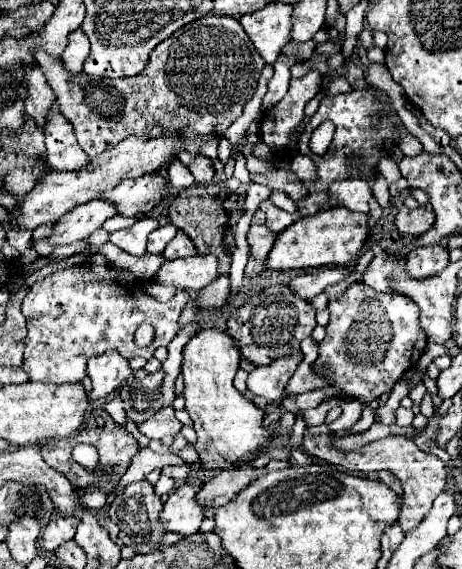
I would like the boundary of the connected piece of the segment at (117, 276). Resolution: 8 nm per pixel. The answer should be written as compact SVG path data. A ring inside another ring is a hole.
M76 264L58 270L34 282L22 300L22 314L28 326L22 370L30 382L64 384L80 382L86 374L86 362L104 350L118 350L128 360L136 356L148 360L158 346L168 346L180 332L178 320L188 298L188 290L178 290L172 300L158 302L144 292L142 280L128 270L116 270L114 264ZM142 322L154 326L154 340L148 348L138 348L134 342L134 332Z

